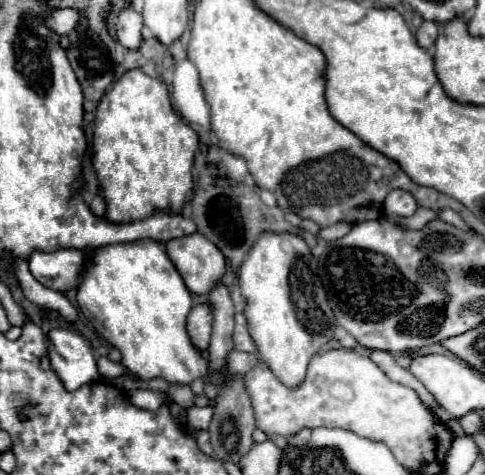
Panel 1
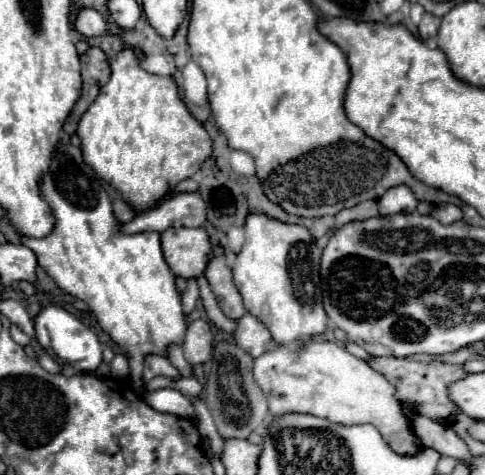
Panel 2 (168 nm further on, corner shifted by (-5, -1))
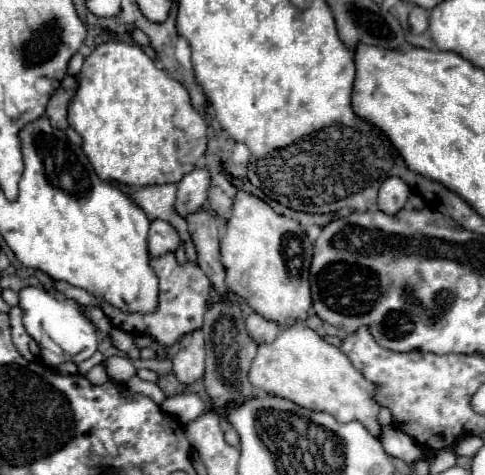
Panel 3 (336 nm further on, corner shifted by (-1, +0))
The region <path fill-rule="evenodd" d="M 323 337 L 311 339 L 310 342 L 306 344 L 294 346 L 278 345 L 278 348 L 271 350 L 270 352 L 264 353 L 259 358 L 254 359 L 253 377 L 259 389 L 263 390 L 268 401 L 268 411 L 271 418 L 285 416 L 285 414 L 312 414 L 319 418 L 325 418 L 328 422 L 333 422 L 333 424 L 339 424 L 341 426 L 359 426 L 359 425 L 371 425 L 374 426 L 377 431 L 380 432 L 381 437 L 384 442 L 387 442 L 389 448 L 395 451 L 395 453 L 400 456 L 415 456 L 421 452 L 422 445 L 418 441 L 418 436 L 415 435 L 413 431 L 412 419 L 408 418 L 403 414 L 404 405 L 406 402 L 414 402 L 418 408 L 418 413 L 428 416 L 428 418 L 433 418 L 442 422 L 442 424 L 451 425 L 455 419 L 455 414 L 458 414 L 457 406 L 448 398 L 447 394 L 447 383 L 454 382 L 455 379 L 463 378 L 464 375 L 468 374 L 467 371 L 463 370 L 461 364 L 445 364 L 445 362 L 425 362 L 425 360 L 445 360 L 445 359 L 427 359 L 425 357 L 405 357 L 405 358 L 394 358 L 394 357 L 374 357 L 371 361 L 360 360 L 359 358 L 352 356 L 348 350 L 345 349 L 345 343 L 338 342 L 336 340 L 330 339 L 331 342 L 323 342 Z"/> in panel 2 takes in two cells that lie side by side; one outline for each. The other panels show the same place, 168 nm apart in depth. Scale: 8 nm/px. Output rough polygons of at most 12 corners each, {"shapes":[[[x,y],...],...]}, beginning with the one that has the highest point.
{"shapes":[[[323,337],[254,359],[271,418],[371,425],[422,445],[395,386]],[[374,357],[368,364],[418,413],[451,425],[447,383],[461,364],[425,357]]]}

